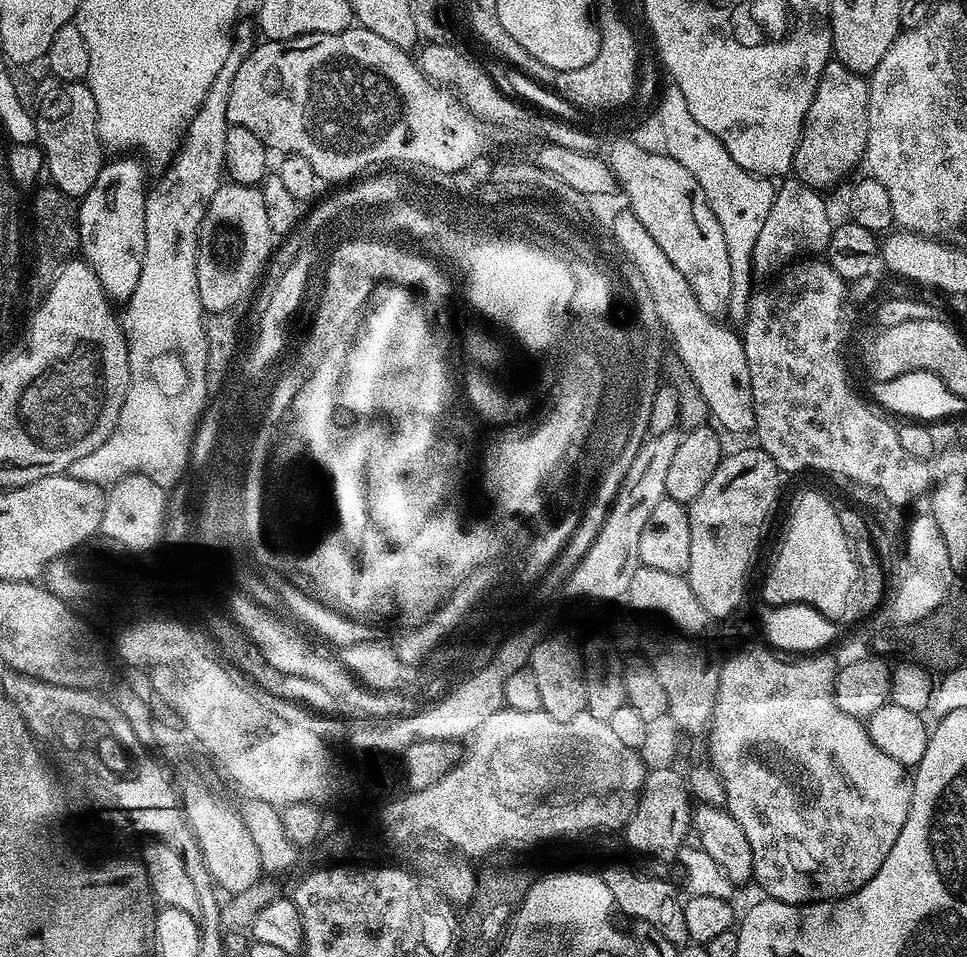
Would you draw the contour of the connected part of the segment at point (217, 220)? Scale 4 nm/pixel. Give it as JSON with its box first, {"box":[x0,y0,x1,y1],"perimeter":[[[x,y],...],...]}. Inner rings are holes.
{"box":[196,183,274,314],"perimeter":[[[221,183],[210,206],[204,211],[196,246],[201,309],[208,314],[233,311],[237,307],[235,304],[257,287],[273,251],[274,237],[260,188],[251,184]]]}

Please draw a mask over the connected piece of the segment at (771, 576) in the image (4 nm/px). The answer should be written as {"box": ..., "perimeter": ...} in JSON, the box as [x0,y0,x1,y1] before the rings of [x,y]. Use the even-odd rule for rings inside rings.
{"box":[764,492,856,622],"perimeter":[[[800,492],[788,517],[784,520],[784,533],[780,536],[780,549],[772,560],[772,569],[764,580],[765,605],[805,604],[824,613],[824,616],[835,622],[845,619],[846,598],[850,594],[850,586],[854,586],[856,577],[856,559],[850,554],[850,546],[846,542],[846,534],[842,534],[838,514],[840,508],[832,505],[828,496],[820,492]]]}

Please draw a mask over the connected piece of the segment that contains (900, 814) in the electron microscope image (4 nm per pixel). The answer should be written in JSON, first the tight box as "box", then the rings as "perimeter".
{"box":[706,647,912,904],"perimeter":[[[771,647],[764,648],[748,648],[745,652],[740,652],[737,656],[732,656],[723,661],[720,665],[720,685],[718,686],[718,698],[714,706],[714,714],[712,715],[711,725],[706,733],[706,741],[708,740],[708,756],[714,771],[722,778],[722,782],[726,786],[727,810],[735,820],[738,826],[742,826],[742,831],[746,833],[746,842],[750,842],[752,853],[754,854],[754,870],[752,875],[755,883],[760,883],[760,888],[765,897],[773,900],[781,900],[787,904],[814,904],[818,900],[837,900],[839,896],[849,896],[852,892],[857,892],[862,886],[866,886],[866,882],[870,882],[870,878],[874,878],[874,874],[878,874],[878,869],[882,867],[882,862],[886,862],[886,854],[890,854],[890,849],[894,846],[894,842],[898,842],[898,834],[902,834],[902,826],[906,826],[906,818],[910,814],[910,806],[912,805],[912,776],[909,769],[904,765],[894,762],[894,758],[887,757],[882,754],[882,750],[878,750],[878,746],[874,746],[874,742],[870,742],[870,734],[866,727],[865,721],[858,716],[846,714],[838,706],[838,702],[832,693],[832,683],[836,680],[837,669],[832,668],[832,664],[828,660],[812,660],[816,658],[785,658],[783,655],[777,654]]]}

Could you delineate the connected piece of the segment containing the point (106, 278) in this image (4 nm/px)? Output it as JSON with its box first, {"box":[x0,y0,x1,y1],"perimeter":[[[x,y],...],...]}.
{"box":[76,155,146,302],"perimeter":[[[135,155],[121,156],[124,156],[121,160],[109,159],[105,163],[96,181],[88,187],[88,193],[79,201],[76,213],[80,226],[79,251],[94,274],[98,274],[102,290],[112,302],[127,302],[134,294],[138,274],[142,274],[142,258],[146,258],[145,165]]]}

